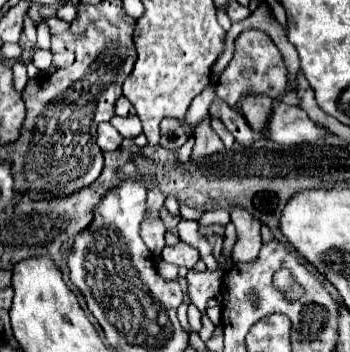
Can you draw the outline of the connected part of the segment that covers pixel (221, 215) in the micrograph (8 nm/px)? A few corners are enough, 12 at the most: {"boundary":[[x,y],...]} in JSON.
{"boundary":[[212,210],[200,218],[202,226],[230,222],[226,210]]}

